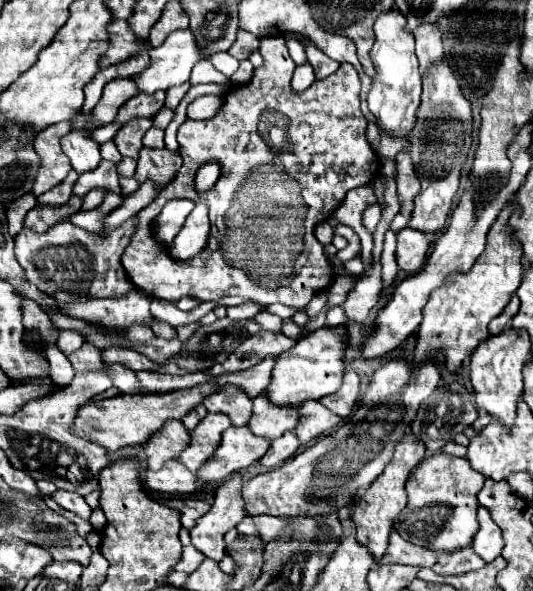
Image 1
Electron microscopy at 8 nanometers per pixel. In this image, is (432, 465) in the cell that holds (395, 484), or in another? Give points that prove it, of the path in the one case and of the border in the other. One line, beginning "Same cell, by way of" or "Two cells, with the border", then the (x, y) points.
Two cells, with the border (408, 500), (406, 491), (408, 477), (410, 477), (410, 473), (415, 469), (415, 466), (418, 466), (419, 462), (426, 458)

